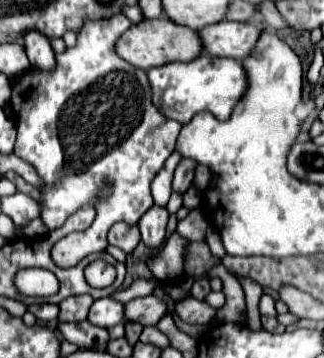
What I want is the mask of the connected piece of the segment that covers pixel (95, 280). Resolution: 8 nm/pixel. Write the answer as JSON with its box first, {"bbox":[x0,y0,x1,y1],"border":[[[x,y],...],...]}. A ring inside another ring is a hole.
{"bbox":[85,262,115,288],"border":[[[91,262],[85,268],[85,278],[93,288],[105,288],[115,280],[115,270],[107,262]]]}

